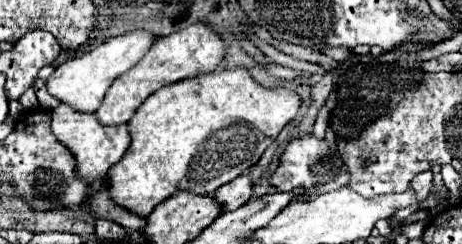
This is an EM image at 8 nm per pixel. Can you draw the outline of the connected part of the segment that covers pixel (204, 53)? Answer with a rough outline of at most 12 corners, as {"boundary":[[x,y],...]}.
{"boundary":[[205,23],[157,39],[95,117],[127,123],[157,89],[215,71],[227,47]]}

